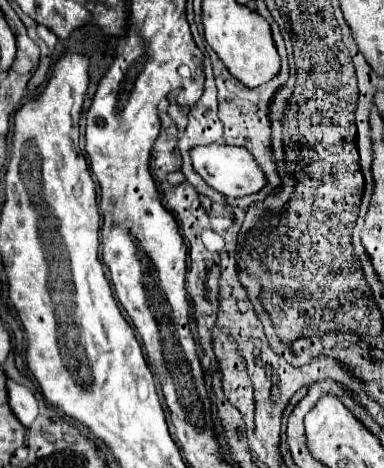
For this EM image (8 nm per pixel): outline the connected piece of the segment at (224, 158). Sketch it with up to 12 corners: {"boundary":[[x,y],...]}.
{"boundary":[[195,146],[193,170],[225,198],[259,192],[265,176],[243,146]]}

